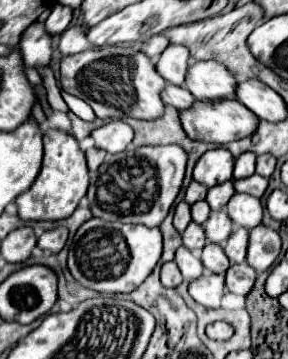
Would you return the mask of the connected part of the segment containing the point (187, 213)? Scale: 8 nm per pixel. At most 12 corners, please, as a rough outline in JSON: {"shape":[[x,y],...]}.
{"shape":[[191,205],[175,207],[173,225],[179,233],[191,223]]}

